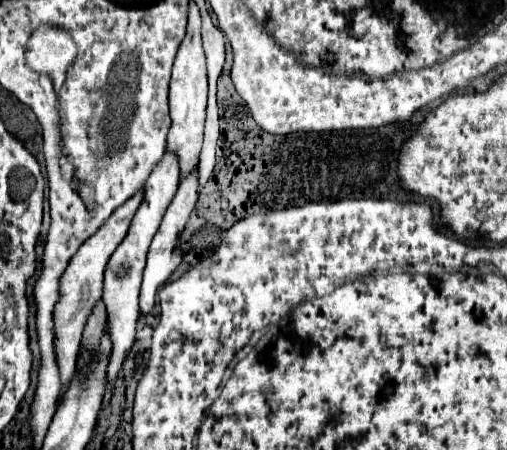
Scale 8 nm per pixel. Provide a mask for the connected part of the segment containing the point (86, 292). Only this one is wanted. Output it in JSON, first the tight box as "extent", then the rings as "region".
{"extent":[54,189,144,393],"region":[[[144,189],[138,191],[138,195],[130,197],[118,211],[110,215],[110,219],[78,249],[78,253],[72,257],[68,269],[62,275],[60,291],[62,297],[54,309],[54,323],[56,323],[56,353],[58,353],[58,367],[60,367],[60,379],[62,379],[62,393],[68,387],[68,381],[74,375],[76,367],[76,355],[80,349],[82,331],[86,327],[86,319],[90,317],[90,311],[96,307],[96,303],[102,299],[102,283],[104,283],[104,269],[116,247],[124,241],[128,227],[132,223],[134,213],[138,211],[140,203],[144,199]]]}

